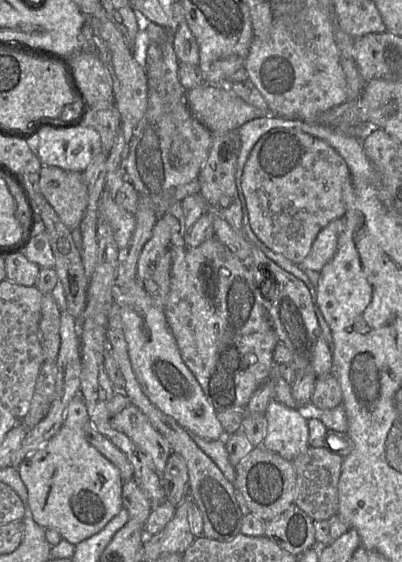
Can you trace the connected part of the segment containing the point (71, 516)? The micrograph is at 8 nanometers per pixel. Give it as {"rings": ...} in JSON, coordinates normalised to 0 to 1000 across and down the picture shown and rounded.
{"rings":[[[201,703],[172,717],[164,744],[142,769],[114,790],[65,813],[47,827],[50,849],[70,874],[70,895],[82,925],[114,941],[134,941],[157,959],[182,970],[246,947],[303,906],[308,856],[296,835],[224,792],[209,774],[209,756],[224,749],[216,722]]]}

